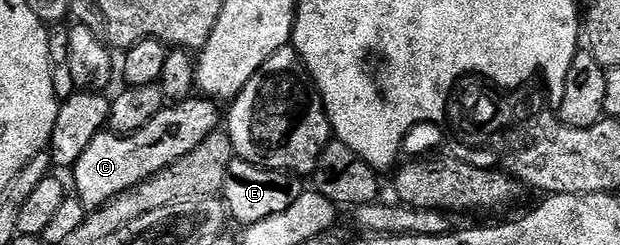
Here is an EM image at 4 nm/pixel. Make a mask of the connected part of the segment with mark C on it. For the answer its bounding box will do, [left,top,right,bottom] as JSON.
[71,98,223,210]

